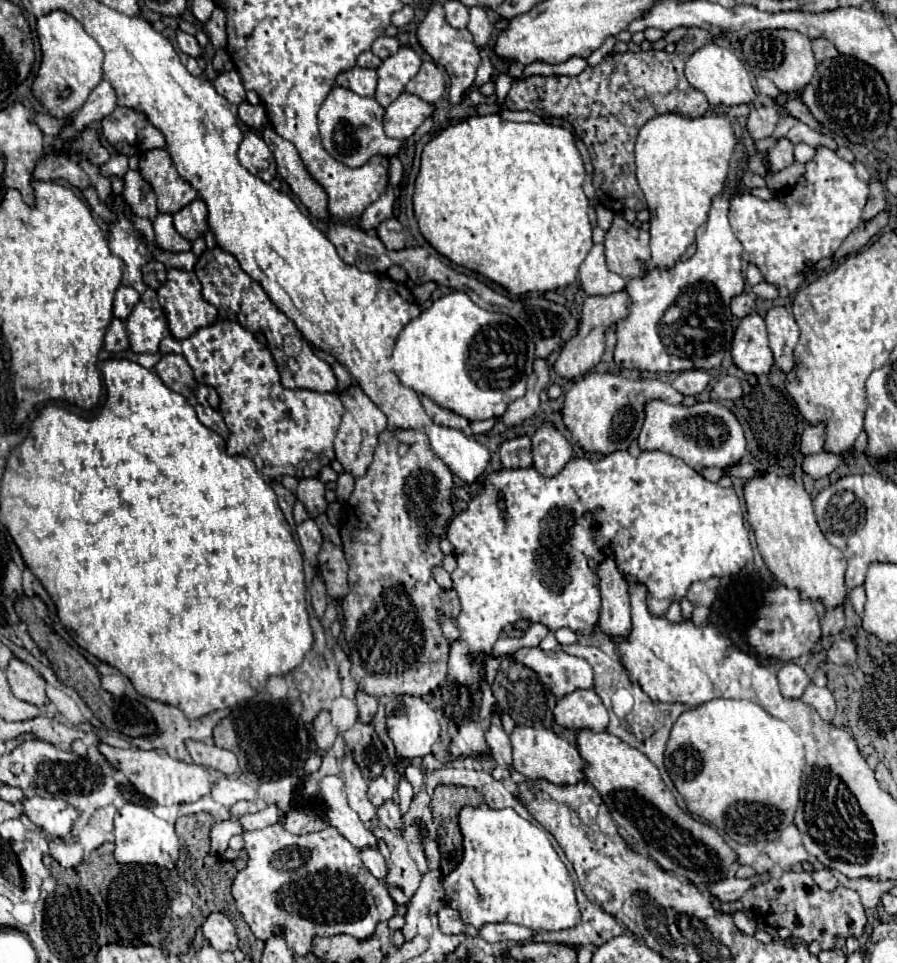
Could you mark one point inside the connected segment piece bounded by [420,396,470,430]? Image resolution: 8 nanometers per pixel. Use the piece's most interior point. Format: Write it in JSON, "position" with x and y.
{"position":[443,417]}

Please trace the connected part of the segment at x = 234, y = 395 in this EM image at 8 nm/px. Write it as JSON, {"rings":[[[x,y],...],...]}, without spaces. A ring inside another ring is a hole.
{"rings":[[[218,320],[212,326],[200,328],[186,340],[164,338],[160,342],[160,352],[184,354],[196,382],[216,388],[220,412],[226,426],[232,428],[228,454],[254,460],[258,474],[266,482],[286,474],[294,478],[314,478],[322,466],[334,460],[332,442],[344,414],[338,394],[284,388],[270,350],[240,324]]]}

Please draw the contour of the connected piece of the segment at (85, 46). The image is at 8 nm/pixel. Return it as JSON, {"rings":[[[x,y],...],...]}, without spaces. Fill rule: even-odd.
{"rings":[[[52,10],[40,16],[36,22],[36,30],[38,30],[38,40],[42,48],[42,64],[32,90],[50,116],[66,118],[74,114],[86,102],[88,94],[102,80],[104,52],[98,46],[98,42],[86,34],[82,24],[64,10]],[[64,88],[72,90],[68,98],[60,98],[60,92]]]}

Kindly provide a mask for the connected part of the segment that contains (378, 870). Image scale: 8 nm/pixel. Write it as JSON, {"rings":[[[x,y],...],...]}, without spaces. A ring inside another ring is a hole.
{"rings":[[[360,848],[358,850],[364,866],[376,876],[376,878],[384,878],[386,876],[386,864],[384,864],[384,858],[382,854],[376,850],[376,848]]]}

